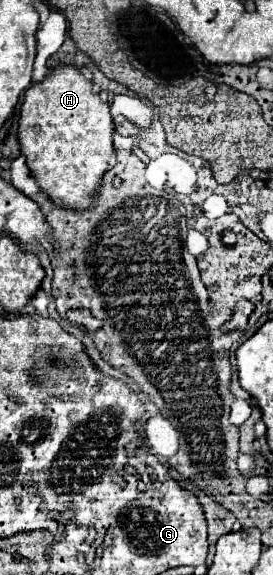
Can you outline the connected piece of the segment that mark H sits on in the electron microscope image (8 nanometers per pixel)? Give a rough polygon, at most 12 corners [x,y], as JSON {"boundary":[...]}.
{"boundary":[[57,66],[25,92],[21,154],[51,202],[87,212],[113,154],[93,82]]}

